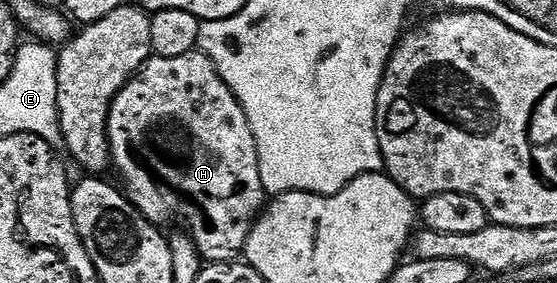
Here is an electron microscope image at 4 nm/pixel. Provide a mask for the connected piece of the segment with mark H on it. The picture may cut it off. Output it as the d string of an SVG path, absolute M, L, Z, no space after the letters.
M194 51L187 55L175 55L174 57L150 56L139 72L117 92L117 98L113 100L113 105L107 114L107 136L112 168L114 170L117 168L118 175L125 180L124 192L147 220L158 227L166 227L165 225L171 224L172 221L178 221L181 224L178 226L187 230L195 247L206 262L232 261L242 256L249 233L253 229L253 223L266 204L267 194L261 182L257 144L255 135L251 131L251 123L247 123L247 115L243 111L243 107L235 99L233 92L223 83L223 79L217 73L217 68L213 66L207 54Z

